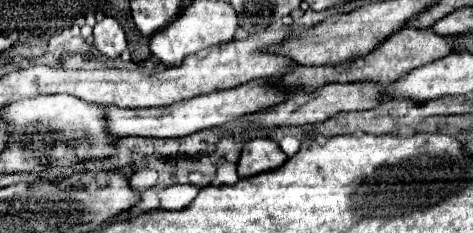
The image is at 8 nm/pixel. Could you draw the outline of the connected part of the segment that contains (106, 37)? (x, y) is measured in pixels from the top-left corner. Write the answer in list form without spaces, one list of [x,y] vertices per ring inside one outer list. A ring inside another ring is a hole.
[[[105,16],[102,22],[94,26],[94,46],[100,54],[108,58],[118,58],[126,48],[126,34],[120,24],[114,24],[113,18]]]

